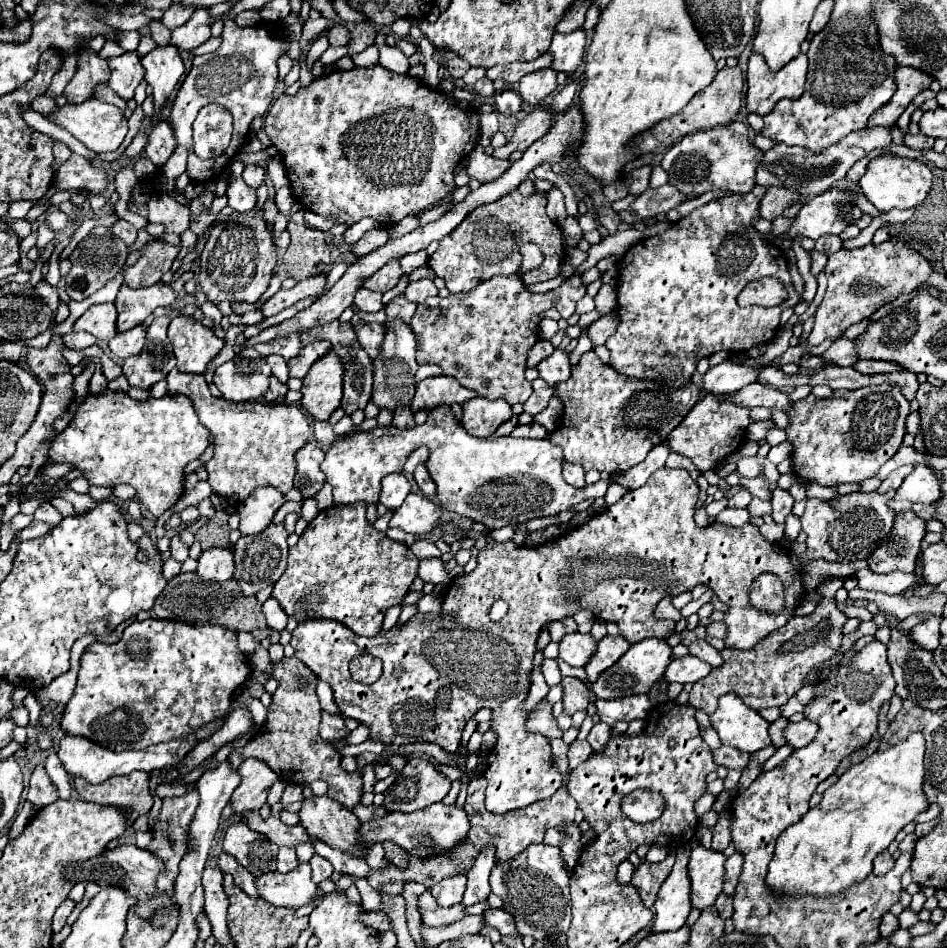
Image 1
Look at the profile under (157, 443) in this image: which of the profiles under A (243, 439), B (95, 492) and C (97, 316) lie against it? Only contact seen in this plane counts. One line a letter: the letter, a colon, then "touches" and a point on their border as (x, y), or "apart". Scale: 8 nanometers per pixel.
A: touches (194, 409)
B: touches (101, 485)
C: apart

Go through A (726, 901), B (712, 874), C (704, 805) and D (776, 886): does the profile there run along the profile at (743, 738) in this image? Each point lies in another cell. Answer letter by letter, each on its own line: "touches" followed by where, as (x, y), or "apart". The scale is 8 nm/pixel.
A: apart
B: apart
C: apart
D: apart

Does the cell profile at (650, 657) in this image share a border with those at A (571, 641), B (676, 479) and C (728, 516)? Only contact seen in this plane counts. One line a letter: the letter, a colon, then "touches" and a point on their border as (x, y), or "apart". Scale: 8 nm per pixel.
A: apart
B: touches (649, 637)
C: apart

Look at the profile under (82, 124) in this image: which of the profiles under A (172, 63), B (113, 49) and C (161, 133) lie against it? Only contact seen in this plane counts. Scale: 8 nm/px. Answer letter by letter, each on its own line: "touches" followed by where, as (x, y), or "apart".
A: apart
B: apart
C: apart

